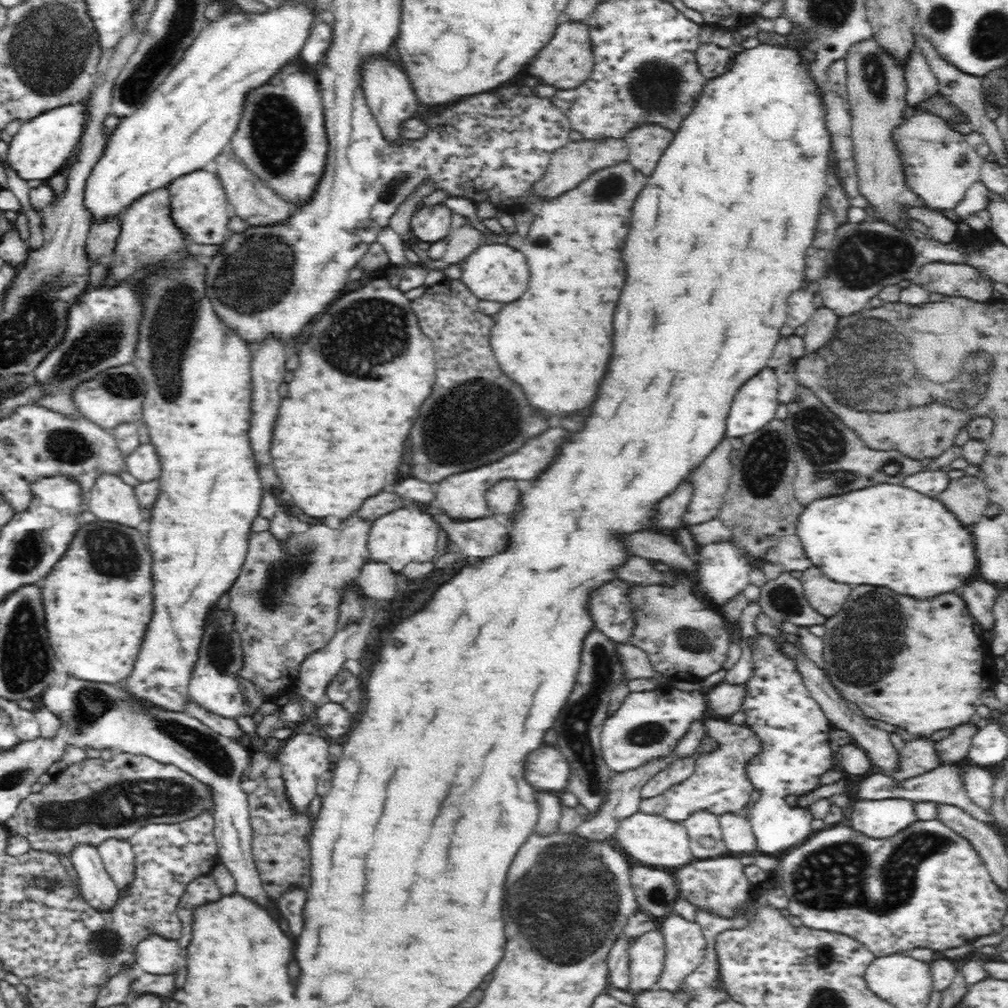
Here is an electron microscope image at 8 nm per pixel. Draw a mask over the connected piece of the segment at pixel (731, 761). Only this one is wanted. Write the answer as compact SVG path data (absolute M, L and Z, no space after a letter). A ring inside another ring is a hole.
M705 717L704 725L708 736L713 736L721 747L713 753L702 755L697 760L694 774L683 780L678 786L654 798L642 799L639 804L640 813L658 815L672 823L684 823L690 815L700 811L711 812L722 816L726 813L743 814L750 802L755 788L746 778L745 765L748 758L759 752L760 739L752 731L743 726L736 726L728 719Z

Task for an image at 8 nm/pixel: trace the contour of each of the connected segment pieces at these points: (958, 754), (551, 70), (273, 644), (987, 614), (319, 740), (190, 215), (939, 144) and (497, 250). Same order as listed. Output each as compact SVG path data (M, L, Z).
M975 718L967 724L956 726L952 734L937 742L937 749L941 759L946 763L954 764L957 761L965 760L971 747L971 740L980 732L978 726L972 724Z
M562 18L557 26L554 40L538 54L538 60L526 68L525 74L538 79L539 83L550 84L560 90L576 89L590 78L595 65L593 44L589 35L589 26L584 21Z
M350 516L346 520L343 520L341 525L337 528L329 528L328 526L321 524L310 525L310 528L304 533L290 534L286 536L286 540L278 540L278 537L268 531L252 532L249 540L249 552L246 555L245 566L241 568L241 575L237 578L237 582L233 584L232 590L230 590L230 606L234 616L234 629L238 634L239 642L242 643L242 655L243 664L237 672L234 672L234 678L238 675L238 678L242 680L248 680L252 684L256 685L256 690L264 696L266 701L275 702L276 699L286 696L286 694L292 694L295 690L295 684L300 676L300 667L306 658L318 650L322 650L326 645L330 644L332 637L342 628L342 603L345 600L345 590L347 587L356 580L359 575L360 568L367 560L369 556L369 550L367 549L368 536L370 532L371 523L366 519L360 520L358 516Z
M970 574L968 580L959 587L957 593L969 612L984 631L992 632L994 627L994 604L1002 596L996 585L984 580L980 574Z
M299 730L282 743L277 760L281 766L281 777L285 780L286 793L298 811L308 809L308 804L316 796L319 779L324 772L333 769L333 764L329 759L329 746L330 744L322 736L304 734Z
M198 170L190 175L182 176L169 185L170 222L175 230L196 244L222 246L228 235L229 217L226 215L226 194L219 177L206 170Z
M917 107L916 110L916 116L897 130L910 188L929 204L929 208L953 209L964 200L968 188L980 181L985 157L978 155L960 132L950 130L942 118Z
M489 242L486 246L480 246L460 262L460 267L461 281L479 300L514 302L526 290L528 278L530 278L524 254L506 244L492 244Z

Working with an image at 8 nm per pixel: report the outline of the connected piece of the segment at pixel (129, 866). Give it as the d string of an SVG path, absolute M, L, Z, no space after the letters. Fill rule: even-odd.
M108 839L97 846L98 854L104 863L105 870L111 877L122 897L125 896L125 892L129 891L131 884L136 880L136 859L132 845L128 840Z

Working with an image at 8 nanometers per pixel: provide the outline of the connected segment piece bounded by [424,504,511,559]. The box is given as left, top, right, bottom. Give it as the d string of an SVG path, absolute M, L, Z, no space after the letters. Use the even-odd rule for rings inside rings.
M424 504L437 524L447 533L448 539L458 544L462 555L485 559L504 552L511 543L511 529L493 517L454 521L442 509Z

